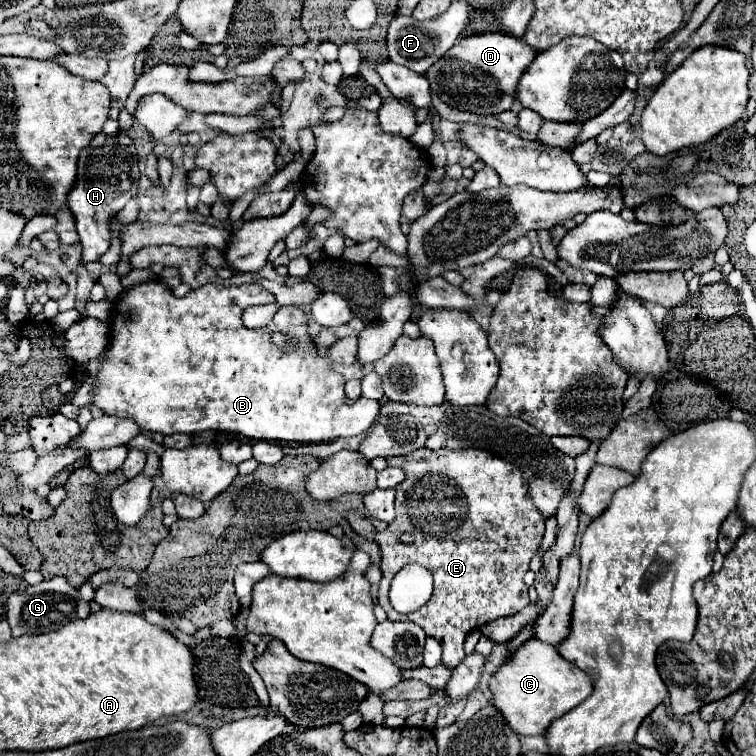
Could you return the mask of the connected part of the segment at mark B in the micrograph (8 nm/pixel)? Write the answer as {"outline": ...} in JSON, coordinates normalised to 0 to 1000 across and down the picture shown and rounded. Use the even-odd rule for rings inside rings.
{"outline":[[[196,372],[172,385],[164,385],[148,409],[148,454],[138,467],[135,488],[124,515],[124,536],[140,549],[172,552],[188,570],[228,573],[267,573],[296,570],[317,573],[339,583],[368,586],[431,586],[447,578],[468,578],[484,573],[497,560],[505,533],[495,528],[460,528],[455,522],[455,496],[444,493],[434,475],[413,456],[407,443],[407,419],[397,406],[370,406],[354,430],[325,435],[320,409],[333,403],[365,401],[362,390],[344,374],[323,377],[267,377],[235,396],[214,372]],[[370,438],[381,446],[378,459],[357,451],[357,443]]]}

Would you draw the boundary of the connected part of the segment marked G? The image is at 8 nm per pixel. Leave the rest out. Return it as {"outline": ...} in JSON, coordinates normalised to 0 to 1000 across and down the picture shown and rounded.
{"outline":[[[69,763],[56,769],[53,774],[34,776],[32,782],[21,782],[8,795],[8,821],[16,829],[19,843],[29,840],[53,840],[90,827],[98,819],[114,819],[119,813],[119,800],[111,795],[101,776],[95,776],[87,763]]]}

